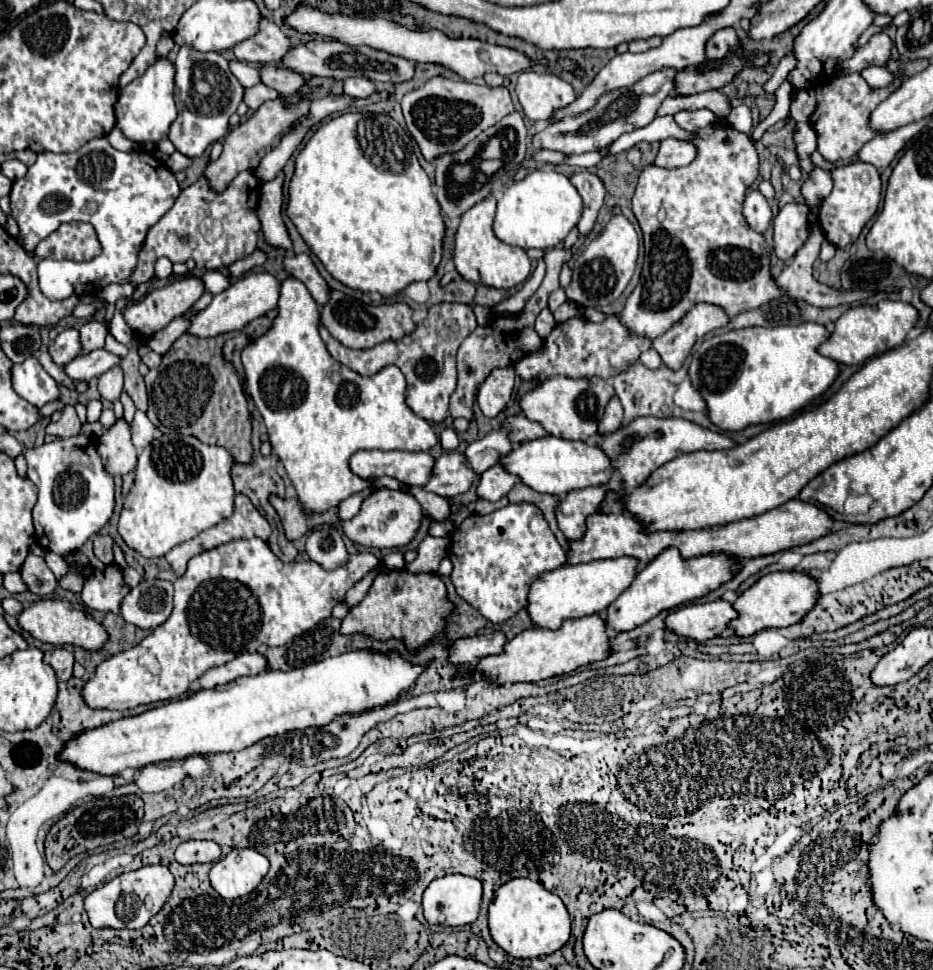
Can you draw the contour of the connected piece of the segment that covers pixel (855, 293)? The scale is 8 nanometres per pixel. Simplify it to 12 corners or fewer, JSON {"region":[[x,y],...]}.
{"region":[[810,226],[806,244],[776,278],[788,296],[832,308],[874,296],[864,290],[834,290],[812,278],[824,242]]}

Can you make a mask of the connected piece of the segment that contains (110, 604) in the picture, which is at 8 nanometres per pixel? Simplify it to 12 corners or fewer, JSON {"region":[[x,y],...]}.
{"region":[[122,568],[92,570],[80,596],[92,610],[120,614]]}

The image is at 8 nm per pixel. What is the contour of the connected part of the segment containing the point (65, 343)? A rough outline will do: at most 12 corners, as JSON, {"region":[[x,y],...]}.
{"region":[[68,328],[50,344],[50,356],[66,366],[80,356],[80,332]]}

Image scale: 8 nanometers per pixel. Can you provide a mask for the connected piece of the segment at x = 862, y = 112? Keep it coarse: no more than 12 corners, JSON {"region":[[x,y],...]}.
{"region":[[902,60],[894,82],[870,88],[860,74],[822,82],[810,124],[818,152],[852,158],[878,132],[872,110],[900,86]]}

